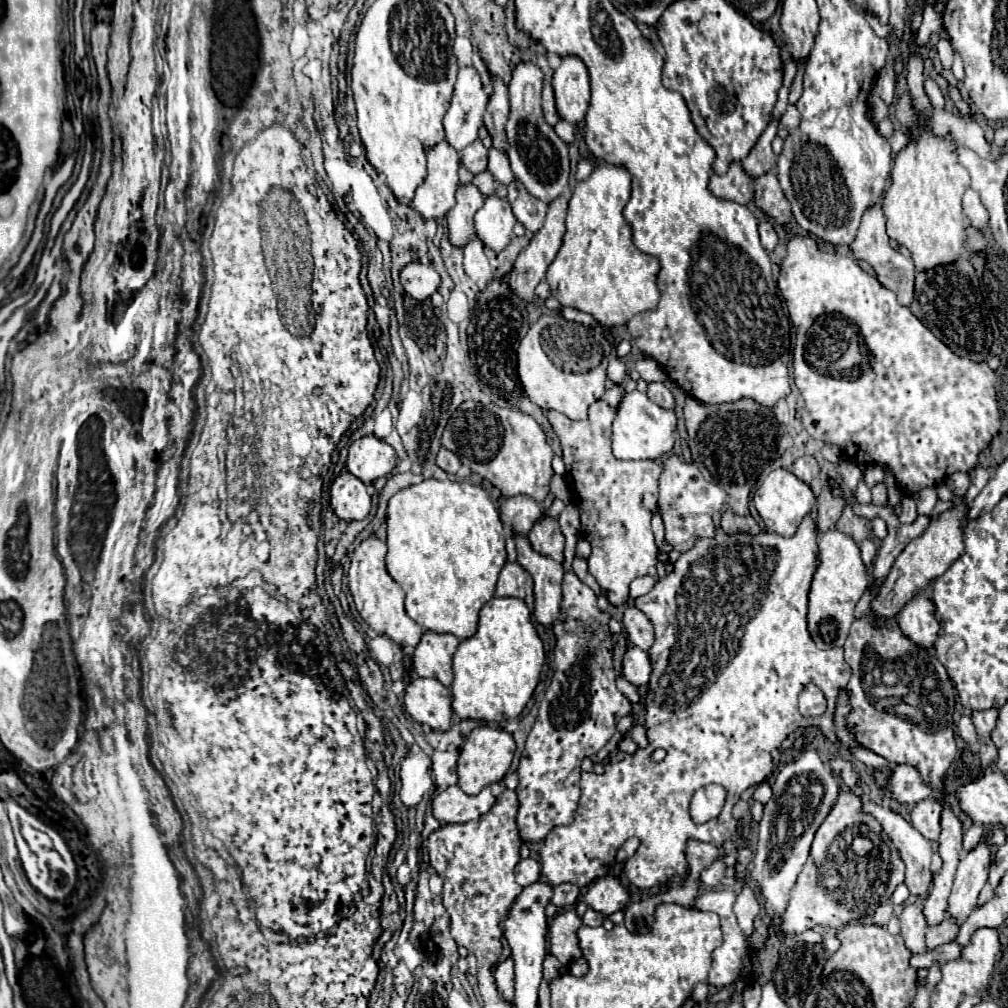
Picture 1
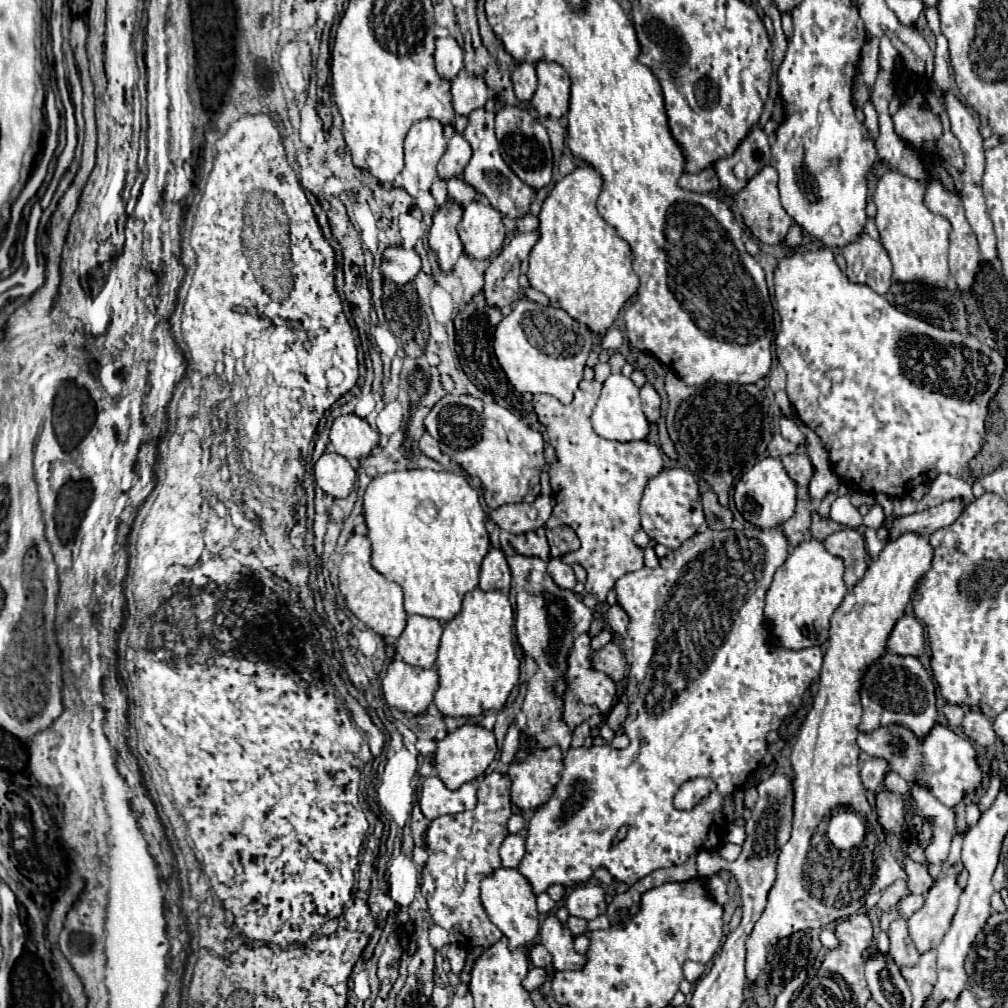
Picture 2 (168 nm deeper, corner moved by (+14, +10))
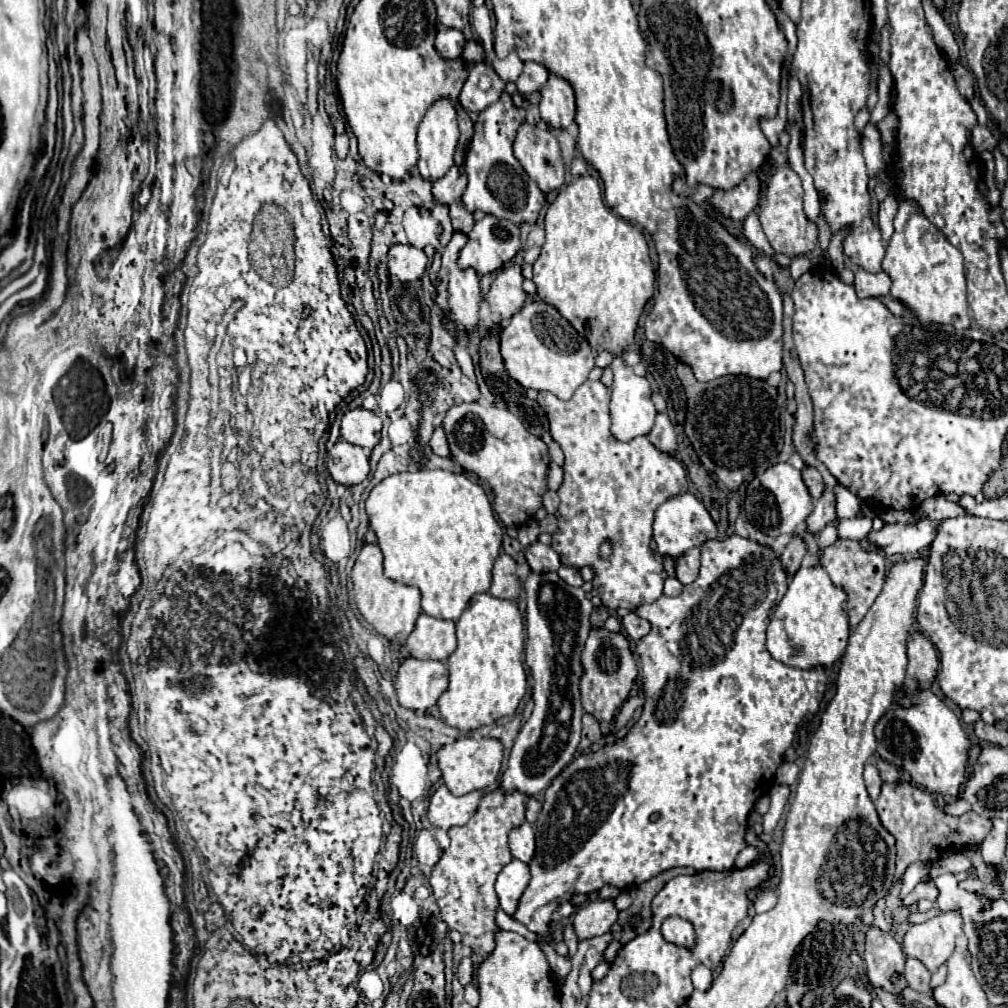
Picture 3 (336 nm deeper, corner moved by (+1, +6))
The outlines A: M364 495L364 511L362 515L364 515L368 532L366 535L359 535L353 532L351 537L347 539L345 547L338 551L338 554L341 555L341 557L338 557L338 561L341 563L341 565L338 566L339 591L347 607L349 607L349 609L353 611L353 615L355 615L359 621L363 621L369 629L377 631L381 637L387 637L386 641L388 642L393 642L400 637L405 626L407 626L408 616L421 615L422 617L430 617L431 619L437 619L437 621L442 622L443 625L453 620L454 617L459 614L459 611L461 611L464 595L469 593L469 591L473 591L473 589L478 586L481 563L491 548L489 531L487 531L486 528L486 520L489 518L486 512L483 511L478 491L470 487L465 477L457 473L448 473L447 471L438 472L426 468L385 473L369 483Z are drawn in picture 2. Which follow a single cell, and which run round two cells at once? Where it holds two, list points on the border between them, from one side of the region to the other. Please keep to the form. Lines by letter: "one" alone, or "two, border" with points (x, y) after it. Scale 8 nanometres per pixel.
A: two, border (366, 534), (371, 545), (370, 563), (400, 588), (403, 595), (402, 607), (408, 615)

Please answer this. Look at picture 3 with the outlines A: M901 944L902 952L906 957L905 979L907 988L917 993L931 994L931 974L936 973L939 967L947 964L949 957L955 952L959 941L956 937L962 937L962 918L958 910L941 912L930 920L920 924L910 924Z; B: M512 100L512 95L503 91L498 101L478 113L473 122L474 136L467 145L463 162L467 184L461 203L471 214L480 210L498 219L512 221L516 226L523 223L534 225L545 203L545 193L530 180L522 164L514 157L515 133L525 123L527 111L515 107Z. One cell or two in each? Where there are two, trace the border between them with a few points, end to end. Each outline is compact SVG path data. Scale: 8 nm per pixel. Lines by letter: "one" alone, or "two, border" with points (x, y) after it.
A: two, border (906, 958), (912, 957), (919, 960), (930, 974)
B: one

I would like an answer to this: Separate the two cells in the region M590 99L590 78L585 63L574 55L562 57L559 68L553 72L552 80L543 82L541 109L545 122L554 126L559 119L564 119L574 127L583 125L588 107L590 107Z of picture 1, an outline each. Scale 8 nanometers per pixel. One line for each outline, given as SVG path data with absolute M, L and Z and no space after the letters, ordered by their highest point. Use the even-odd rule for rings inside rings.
M574 55L562 57L551 82L559 118L574 127L583 125L591 99L590 78L585 63Z
M544 81L542 86L541 96L541 109L543 110L543 116L545 122L548 125L556 125L559 121L559 115L557 115L557 109L555 106L554 91L551 81Z

